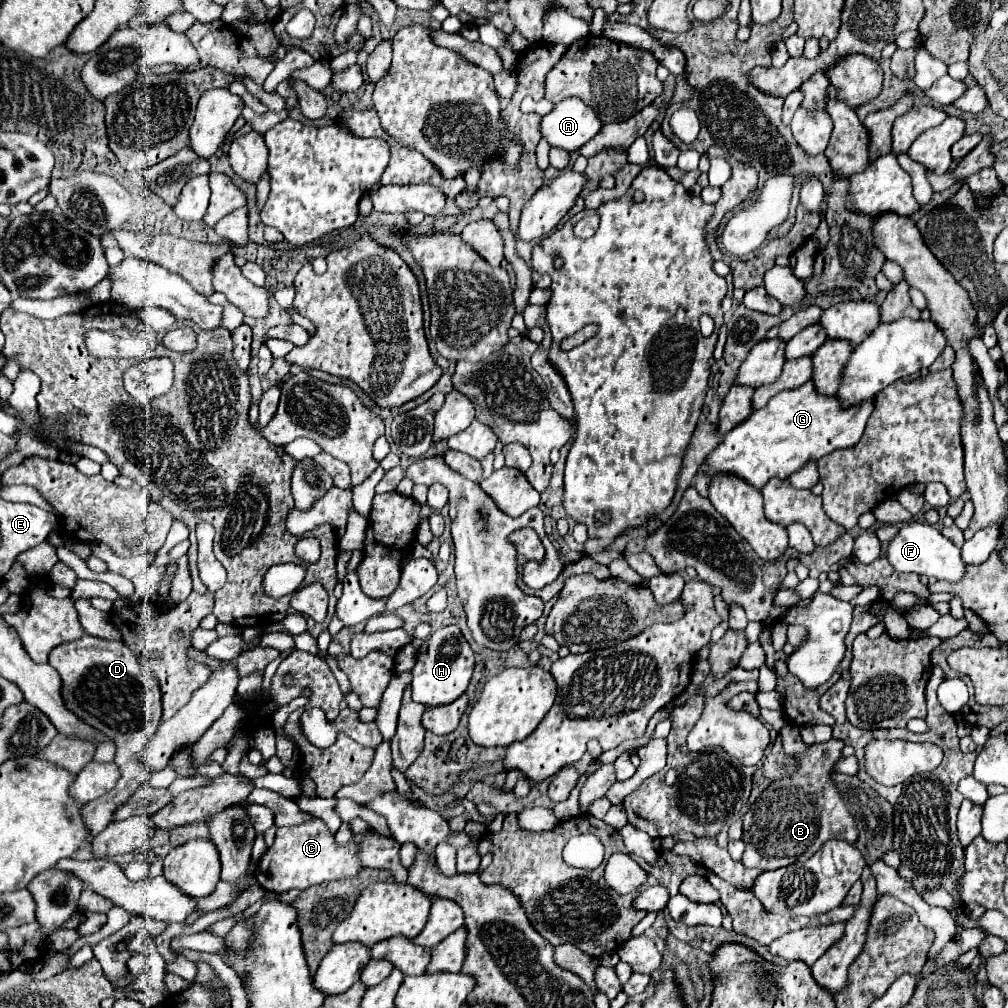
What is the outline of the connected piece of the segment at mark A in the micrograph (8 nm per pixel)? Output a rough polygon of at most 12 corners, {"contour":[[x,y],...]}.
{"contour":[[580,98],[542,118],[544,138],[576,152],[604,124]]}

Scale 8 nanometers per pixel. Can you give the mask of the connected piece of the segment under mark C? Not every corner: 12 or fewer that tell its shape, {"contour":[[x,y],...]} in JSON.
{"contour":[[318,818],[278,828],[254,872],[282,894],[352,878],[362,834],[336,844]]}

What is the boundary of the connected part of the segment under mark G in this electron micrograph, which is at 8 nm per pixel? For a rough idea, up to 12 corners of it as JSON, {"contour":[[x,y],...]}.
{"contour":[[780,392],[704,458],[762,490],[854,446],[874,400]]}

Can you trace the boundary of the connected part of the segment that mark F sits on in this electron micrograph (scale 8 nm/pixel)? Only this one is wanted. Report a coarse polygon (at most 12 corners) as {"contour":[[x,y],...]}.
{"contour":[[906,522],[886,558],[896,572],[956,582],[960,548],[934,526]]}

